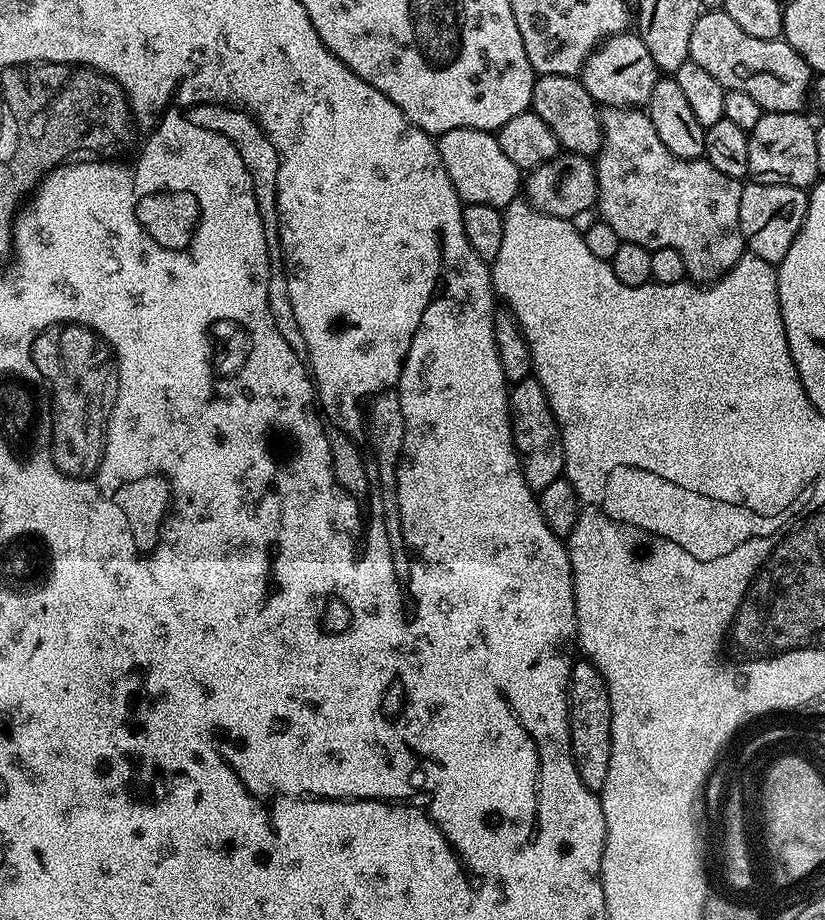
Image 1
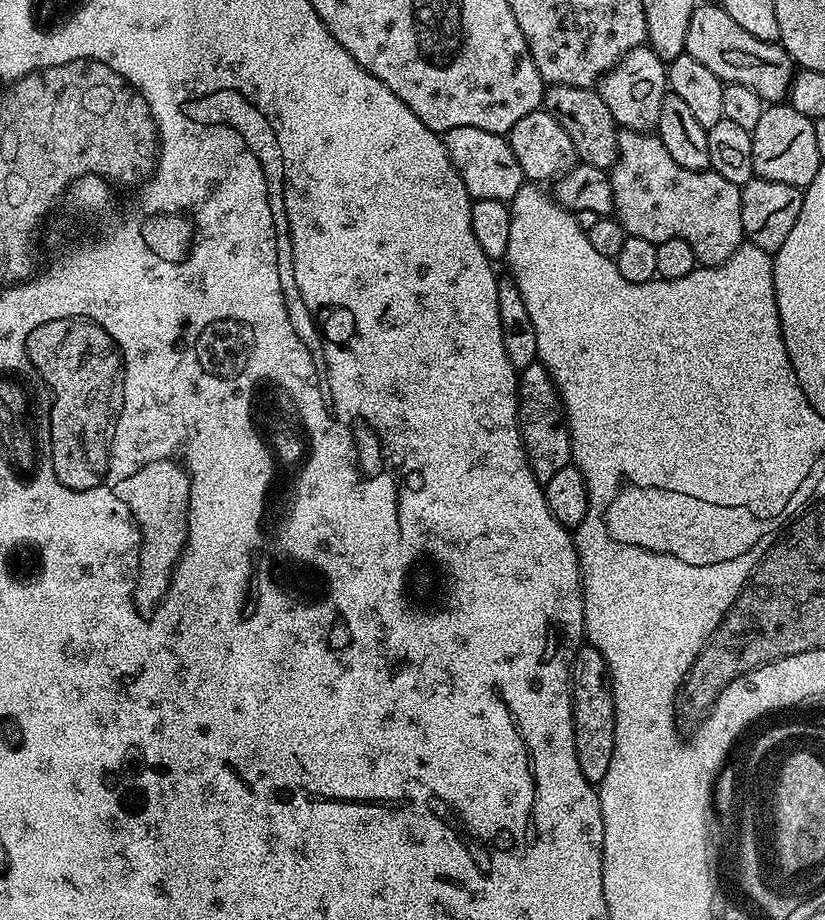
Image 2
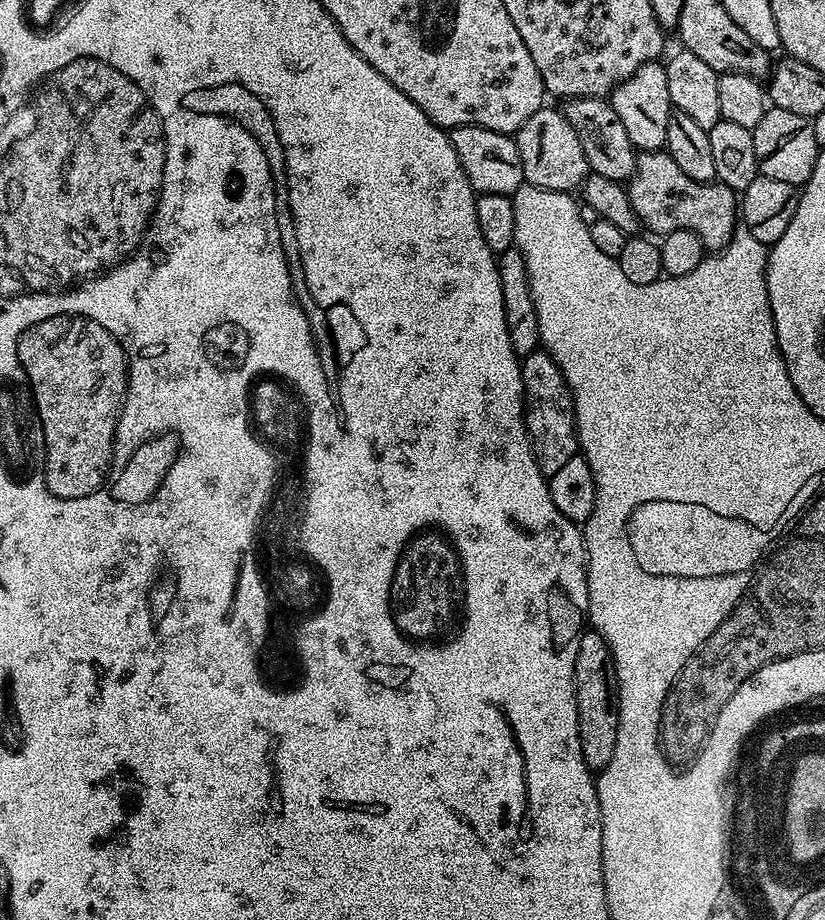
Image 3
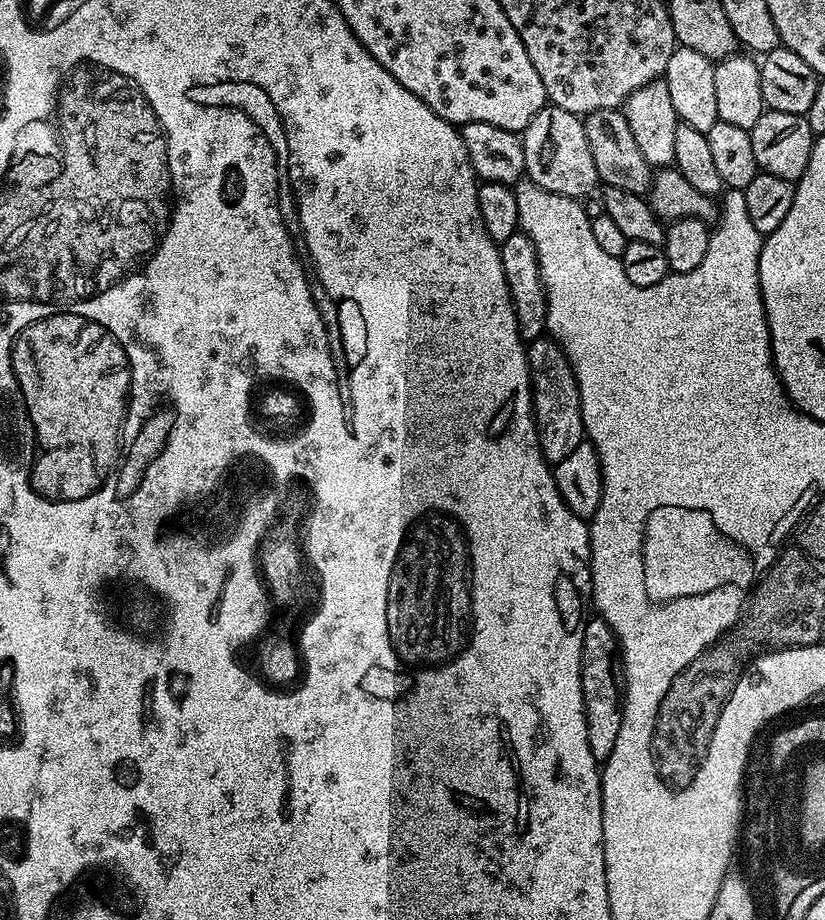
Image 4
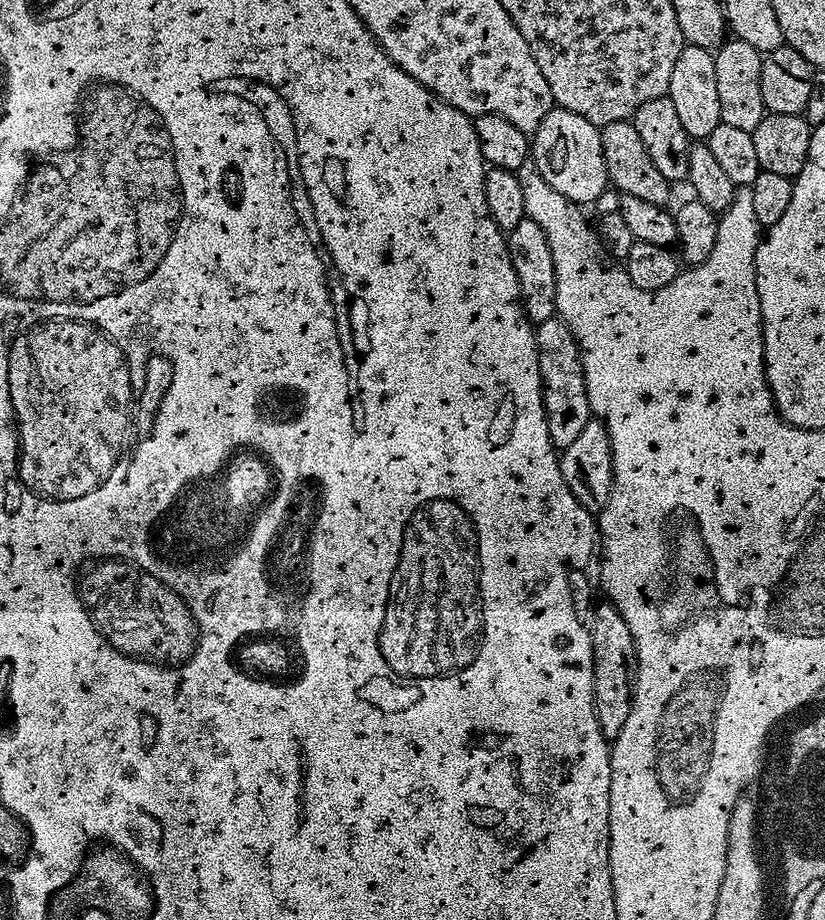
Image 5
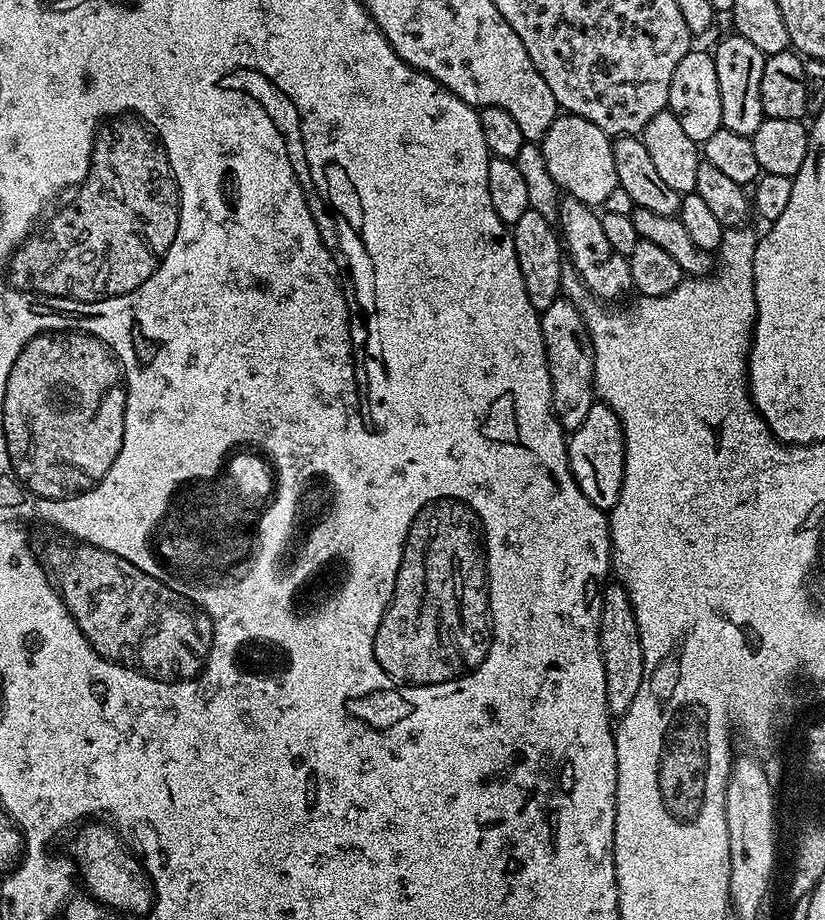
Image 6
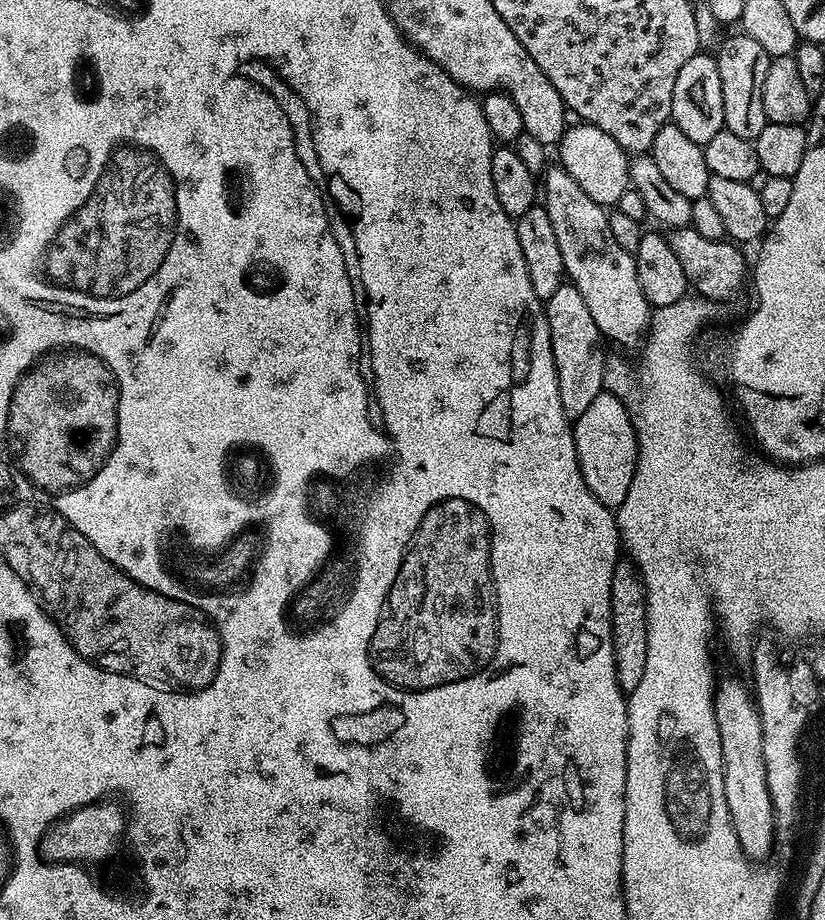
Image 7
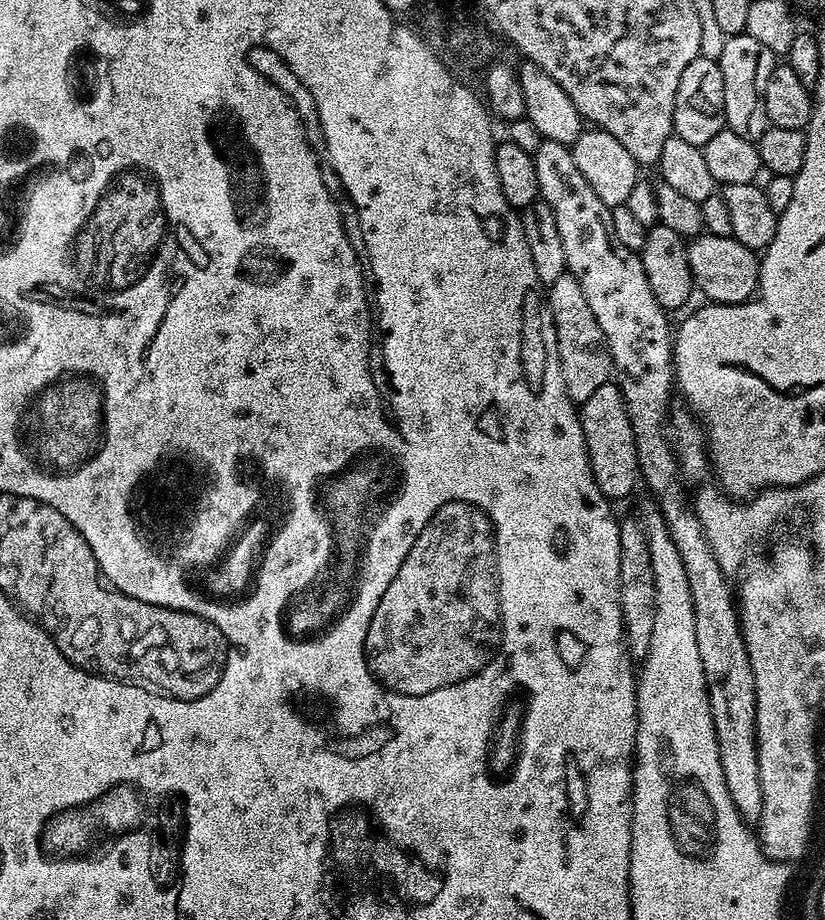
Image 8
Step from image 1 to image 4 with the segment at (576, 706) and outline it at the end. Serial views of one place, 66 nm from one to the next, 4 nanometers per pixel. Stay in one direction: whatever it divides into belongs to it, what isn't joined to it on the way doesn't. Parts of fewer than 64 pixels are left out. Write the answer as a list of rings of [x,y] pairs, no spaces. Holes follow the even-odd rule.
[[[589,619],[582,634],[582,694],[586,714],[586,738],[590,742],[590,752],[597,762],[610,758],[614,742],[618,742],[618,730],[622,730],[624,713],[624,689],[622,687],[622,664],[618,659],[620,644],[616,641],[614,630],[605,620]]]

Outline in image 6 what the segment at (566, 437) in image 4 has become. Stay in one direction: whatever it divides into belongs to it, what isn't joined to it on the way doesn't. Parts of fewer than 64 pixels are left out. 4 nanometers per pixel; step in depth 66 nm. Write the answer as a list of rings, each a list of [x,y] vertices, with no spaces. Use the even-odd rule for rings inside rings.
[[[567,298],[555,300],[546,311],[540,313],[542,338],[546,346],[546,362],[550,372],[552,391],[552,413],[565,433],[572,433],[586,422],[590,406],[594,402],[594,358],[588,331],[575,304]]]

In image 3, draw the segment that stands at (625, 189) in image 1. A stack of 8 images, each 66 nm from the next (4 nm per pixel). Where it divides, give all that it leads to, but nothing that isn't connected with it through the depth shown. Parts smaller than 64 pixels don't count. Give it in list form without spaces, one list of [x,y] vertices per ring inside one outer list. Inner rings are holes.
[[[667,151],[640,152],[636,170],[626,184],[628,197],[641,225],[649,233],[663,234],[674,230],[690,230],[702,238],[705,249],[719,250],[727,246],[738,227],[738,196],[719,182],[694,182],[686,178]]]

